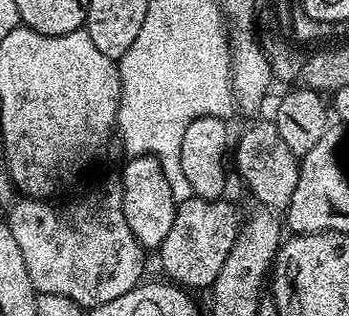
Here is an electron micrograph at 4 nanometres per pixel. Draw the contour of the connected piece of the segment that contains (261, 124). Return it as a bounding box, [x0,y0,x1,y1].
[236,120,300,211]

